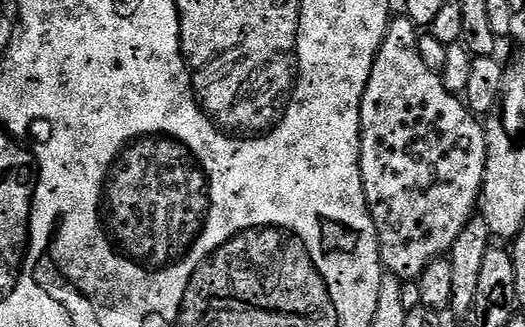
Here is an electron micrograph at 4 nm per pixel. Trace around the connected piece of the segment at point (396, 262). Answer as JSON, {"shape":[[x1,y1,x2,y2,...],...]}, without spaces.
{"shape":[[395,17,391,21,386,35,382,38,382,47,378,50,366,91,362,97,362,183,366,189,366,202,370,205,370,212,374,215,374,223,378,226,378,244,382,247,383,267,401,280,407,280,407,278,418,280,434,261,451,253,456,240,479,209,482,181,485,176,487,127,481,126,478,123,481,121,470,110,469,105,462,98,458,99,442,83,443,75,437,70,428,68,428,64,424,64,424,56,420,56,420,48,418,47,419,37,419,27,410,17]]}

